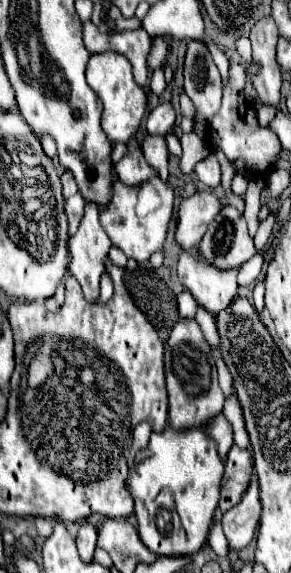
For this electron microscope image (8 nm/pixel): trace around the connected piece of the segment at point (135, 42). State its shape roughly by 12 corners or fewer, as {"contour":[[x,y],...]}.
{"contour":[[84,22],[84,44],[90,54],[118,52],[128,58],[134,80],[146,88],[146,52],[150,36],[100,30]]}

